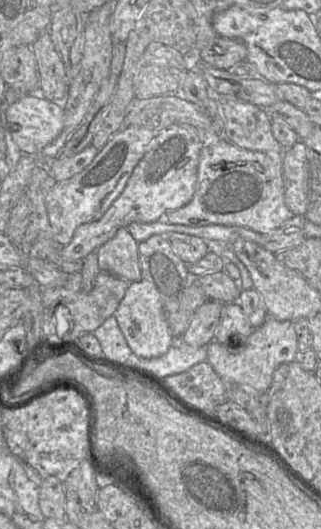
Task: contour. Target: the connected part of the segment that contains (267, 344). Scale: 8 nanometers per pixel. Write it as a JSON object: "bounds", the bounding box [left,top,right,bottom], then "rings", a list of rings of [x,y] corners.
{"bounds":[207,314,297,393],"rings":[[[267,314],[265,322],[254,328],[241,353],[232,354],[213,340],[207,345],[207,361],[225,383],[236,383],[264,393],[272,382],[275,369],[280,364],[293,362],[297,352],[297,335],[293,321],[281,321]]]}

